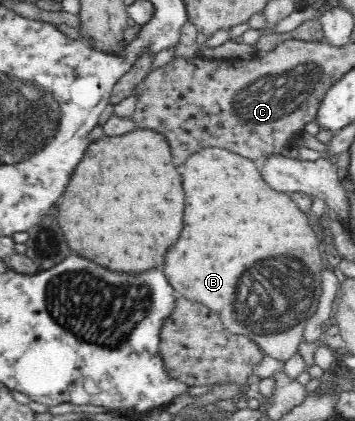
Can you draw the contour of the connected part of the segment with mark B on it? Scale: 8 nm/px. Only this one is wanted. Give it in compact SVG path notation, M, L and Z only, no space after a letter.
M220 147L203 148L193 153L183 167L179 167L181 177L183 177L183 189L185 189L185 199L191 199L185 207L185 227L177 239L175 245L169 247L163 255L163 271L169 279L169 283L183 293L180 297L198 302L212 309L219 316L220 322L229 333L241 335L249 338L265 356L272 357L277 361L286 362L291 357L295 357L298 346L303 340L303 333L307 327L307 320L312 317L318 308L322 293L321 281L321 255L319 255L319 241L315 236L315 231L311 229L311 222L306 213L301 212L295 202L289 198L288 193L276 190L265 180L261 173L261 167L255 160L248 159L233 150Z

